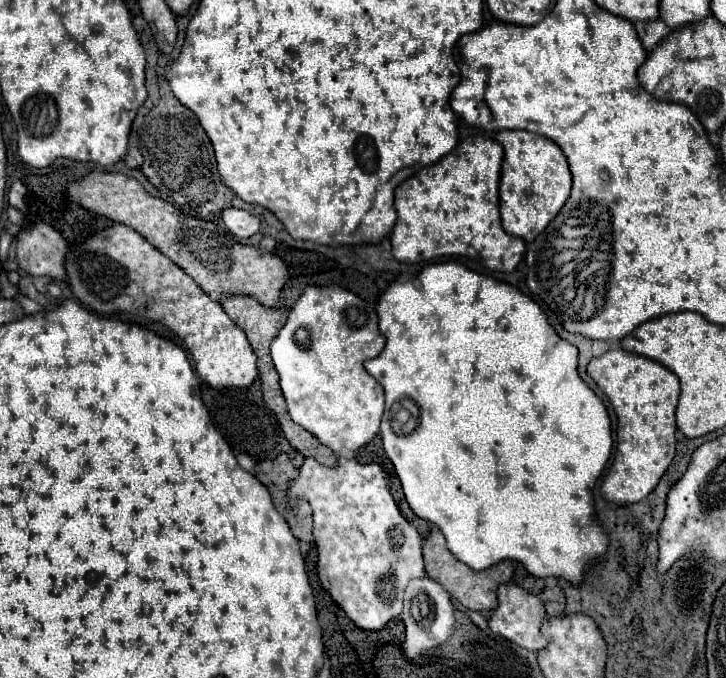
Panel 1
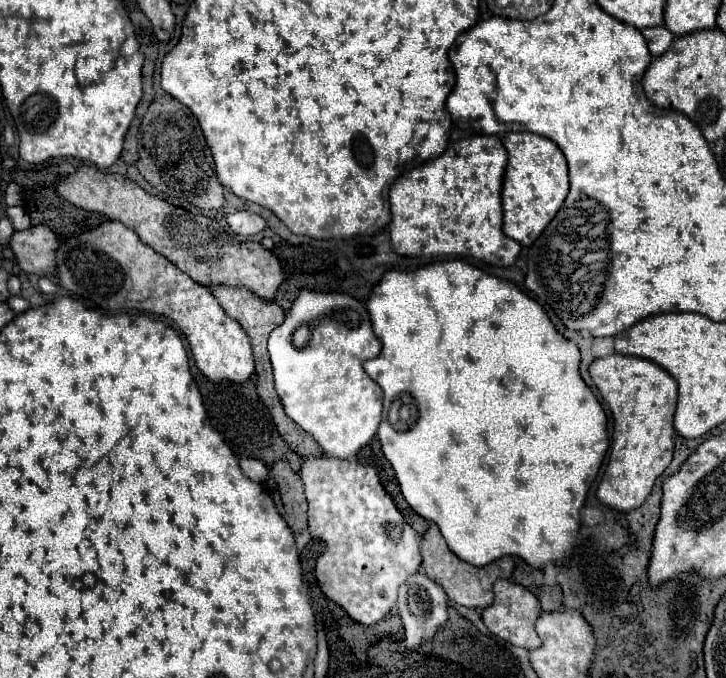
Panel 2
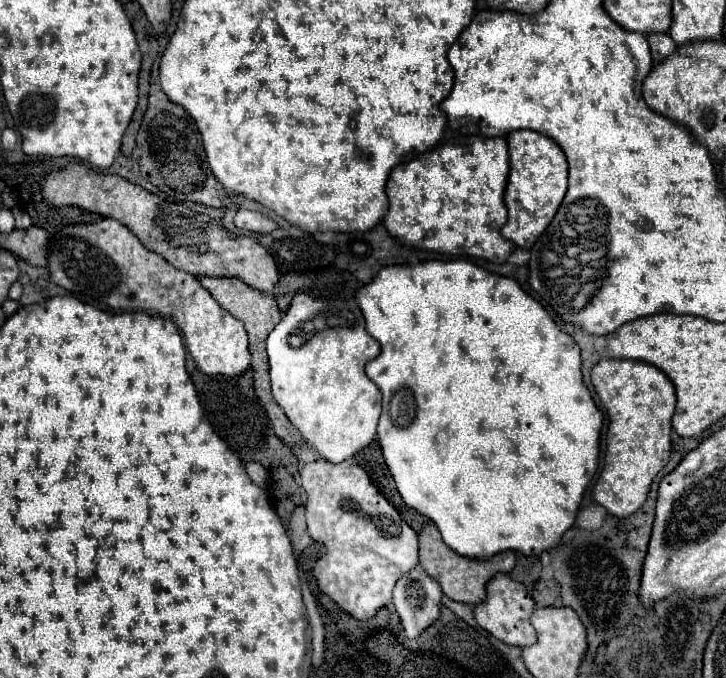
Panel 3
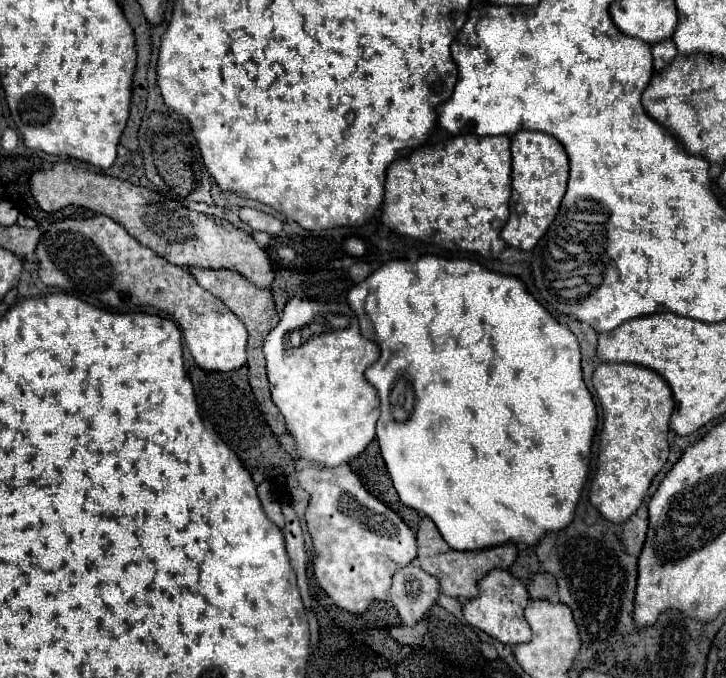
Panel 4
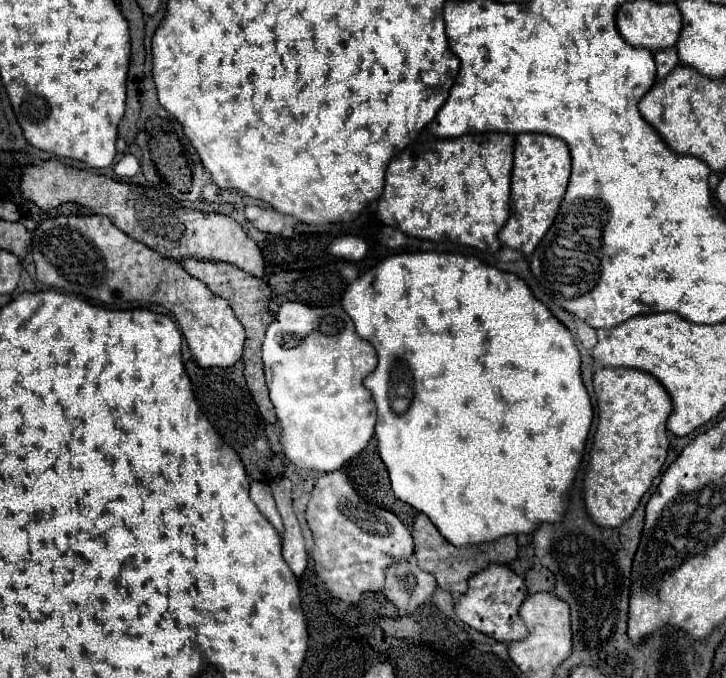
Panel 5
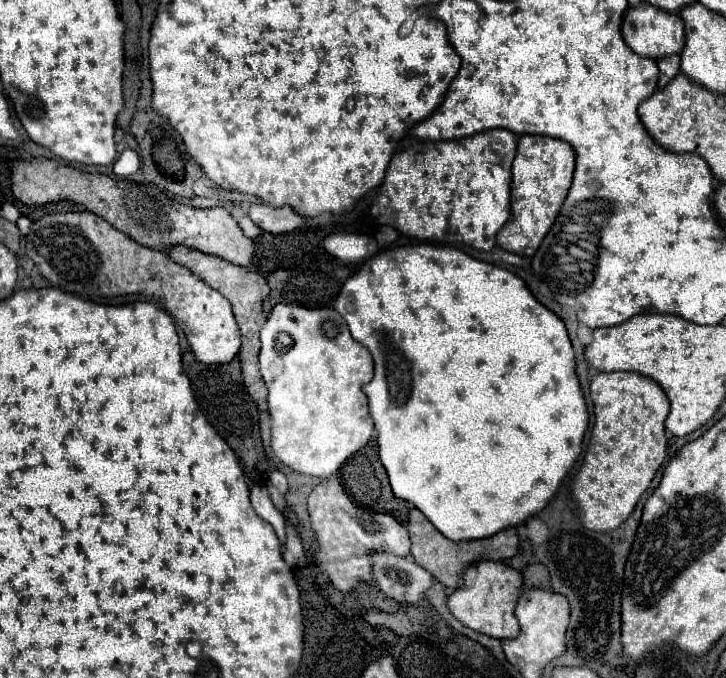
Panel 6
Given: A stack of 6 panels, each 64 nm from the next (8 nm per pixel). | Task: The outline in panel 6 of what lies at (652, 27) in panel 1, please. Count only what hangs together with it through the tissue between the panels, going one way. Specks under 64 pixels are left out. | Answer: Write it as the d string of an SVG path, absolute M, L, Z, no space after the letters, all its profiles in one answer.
M668 56L668 60L660 60L658 68L660 68L658 88L664 88L680 72L680 56Z

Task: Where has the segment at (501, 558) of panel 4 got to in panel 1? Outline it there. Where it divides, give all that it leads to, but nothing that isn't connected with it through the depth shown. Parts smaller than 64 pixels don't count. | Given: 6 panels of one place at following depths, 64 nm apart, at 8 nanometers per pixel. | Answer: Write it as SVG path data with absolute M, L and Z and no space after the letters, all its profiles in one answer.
M432 528L430 536L426 538L424 542L424 566L426 566L426 574L428 578L436 580L438 584L442 584L464 608L468 610L476 610L476 612L488 612L488 610L494 610L496 604L498 604L498 598L496 598L496 588L500 584L506 584L512 580L512 574L514 574L514 568L512 568L512 562L510 560L504 560L488 570L482 570L482 572L474 572L472 568L468 568L466 564L462 564L460 560L456 560L450 550L446 548L446 540L444 540L444 534L440 532L440 528Z

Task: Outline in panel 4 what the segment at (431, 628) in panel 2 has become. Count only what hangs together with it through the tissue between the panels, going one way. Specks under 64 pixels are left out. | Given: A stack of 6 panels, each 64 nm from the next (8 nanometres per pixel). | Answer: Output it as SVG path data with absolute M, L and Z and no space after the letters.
M408 564L400 572L396 572L388 598L392 606L398 610L402 624L412 628L430 612L438 596L440 596L438 580L426 574L420 566Z

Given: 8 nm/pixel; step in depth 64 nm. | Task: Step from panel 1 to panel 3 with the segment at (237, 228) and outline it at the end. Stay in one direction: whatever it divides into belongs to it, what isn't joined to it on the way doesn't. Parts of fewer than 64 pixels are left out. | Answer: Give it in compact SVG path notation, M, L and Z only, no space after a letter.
M238 210L234 216L234 226L240 230L256 232L256 234L268 234L278 228L268 216L260 212L252 212L252 210Z

